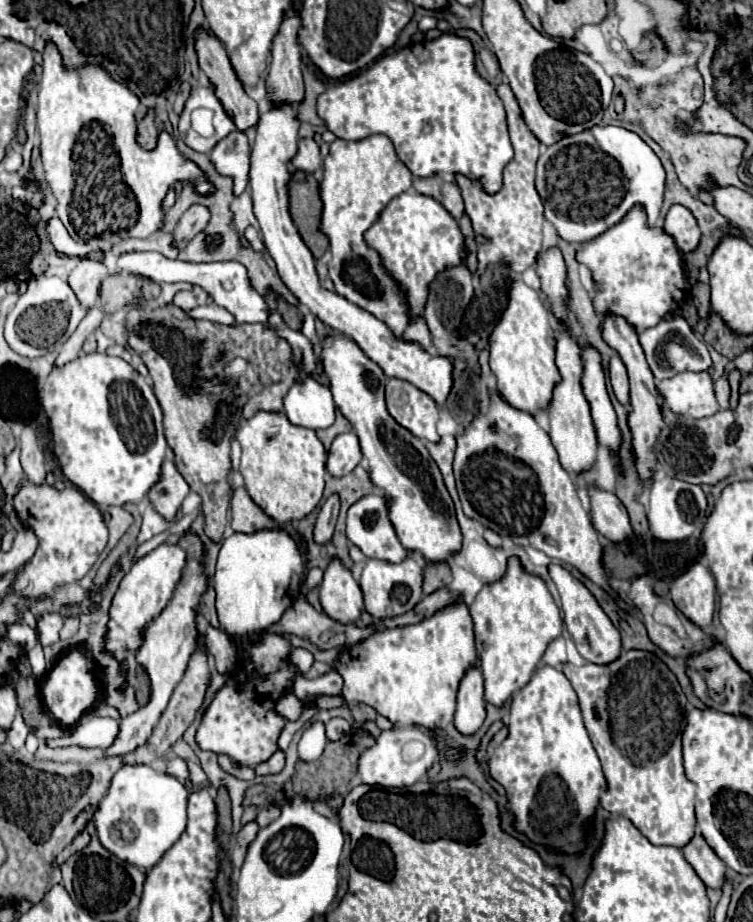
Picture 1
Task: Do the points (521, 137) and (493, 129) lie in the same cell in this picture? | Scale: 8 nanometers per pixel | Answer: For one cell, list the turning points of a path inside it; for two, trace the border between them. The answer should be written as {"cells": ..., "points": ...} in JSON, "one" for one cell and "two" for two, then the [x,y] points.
{"cells":"two","points":[[501,188],[503,185],[504,169],[514,159],[514,148],[508,131],[506,110],[502,99],[497,94],[496,86]]}

